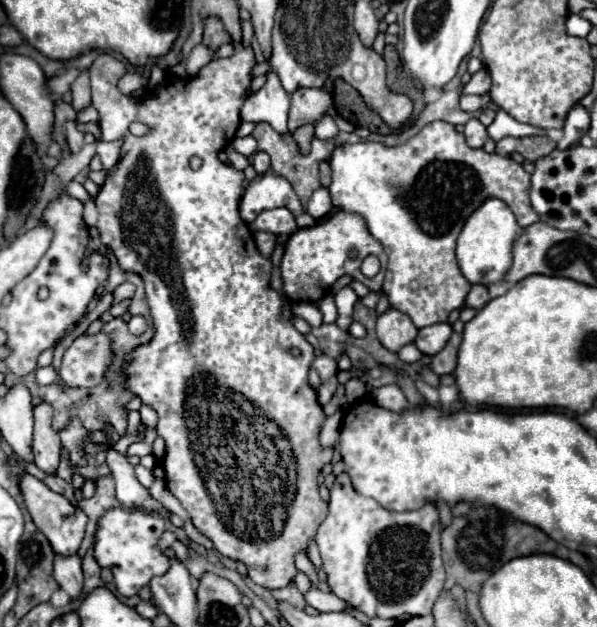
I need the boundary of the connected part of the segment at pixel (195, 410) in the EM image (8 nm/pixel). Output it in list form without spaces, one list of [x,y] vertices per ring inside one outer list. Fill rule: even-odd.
[[[208,16],[204,18],[204,36],[202,36],[202,44],[208,48],[208,50],[218,50],[222,44],[232,44],[234,46],[234,54],[230,58],[212,58],[204,68],[200,68],[200,72],[196,76],[188,76],[188,78],[180,78],[176,74],[166,74],[166,78],[152,90],[152,92],[146,92],[142,94],[140,98],[132,98],[132,96],[126,96],[118,90],[118,80],[126,74],[126,64],[116,60],[114,56],[110,54],[100,54],[94,64],[90,66],[90,88],[92,88],[92,106],[98,110],[98,126],[100,126],[100,132],[102,132],[102,140],[106,142],[112,142],[120,136],[124,136],[122,140],[122,148],[120,148],[120,160],[118,164],[108,172],[108,178],[100,190],[100,194],[96,196],[96,208],[100,212],[100,218],[98,218],[98,232],[100,232],[100,240],[102,244],[110,246],[118,258],[118,264],[128,270],[128,272],[136,272],[142,276],[144,284],[146,284],[146,296],[148,296],[148,304],[150,304],[150,312],[152,312],[152,318],[154,318],[154,336],[148,344],[144,346],[138,346],[136,350],[130,352],[128,356],[128,364],[126,364],[126,372],[128,372],[128,388],[148,406],[152,406],[156,412],[158,412],[158,434],[164,438],[166,442],[166,454],[162,458],[162,466],[164,466],[164,482],[166,482],[166,488],[180,500],[180,504],[186,508],[186,512],[190,514],[192,518],[192,524],[196,526],[196,530],[200,534],[204,534],[206,538],[210,538],[216,546],[216,550],[226,556],[226,558],[232,558],[232,560],[240,560],[246,564],[248,568],[248,576],[250,580],[254,580],[258,586],[264,586],[264,588],[284,588],[288,586],[288,582],[298,574],[298,568],[294,564],[294,556],[298,552],[306,552],[308,550],[308,542],[316,536],[316,530],[318,526],[322,524],[322,520],[326,518],[328,514],[328,502],[320,498],[318,494],[318,482],[316,482],[316,474],[318,470],[330,462],[332,458],[332,452],[328,448],[322,448],[320,446],[320,440],[318,440],[318,434],[320,434],[320,428],[326,420],[326,414],[322,410],[322,406],[318,404],[318,396],[316,396],[316,390],[310,386],[308,382],[308,370],[310,370],[310,364],[314,360],[314,348],[310,346],[310,342],[300,334],[296,332],[294,324],[292,324],[292,318],[284,318],[282,314],[282,308],[284,308],[284,300],[288,300],[290,304],[296,304],[296,302],[310,302],[310,304],[316,304],[320,298],[324,298],[324,294],[332,288],[332,284],[348,274],[352,276],[352,280],[358,280],[362,282],[364,286],[368,286],[370,290],[374,292],[380,292],[382,288],[382,280],[384,280],[384,274],[386,274],[386,264],[388,264],[388,258],[380,246],[378,240],[372,238],[372,234],[368,232],[362,216],[358,214],[348,214],[348,212],[342,212],[338,210],[328,222],[324,224],[314,224],[310,228],[300,228],[296,230],[294,234],[290,234],[286,246],[284,246],[284,254],[282,256],[280,270],[282,276],[282,294],[272,290],[270,288],[270,276],[272,276],[272,262],[270,258],[262,256],[260,250],[256,248],[256,242],[254,242],[254,236],[248,228],[248,224],[240,218],[240,212],[238,212],[238,206],[240,206],[240,198],[244,194],[244,174],[228,164],[222,164],[218,160],[218,152],[230,142],[230,138],[236,134],[236,128],[240,126],[240,108],[248,96],[248,88],[250,88],[250,82],[252,82],[252,68],[256,66],[256,58],[254,58],[254,50],[252,46],[244,46],[244,42],[238,42],[234,44],[232,36],[228,36],[224,24],[220,18],[216,16]],[[130,122],[144,122],[152,128],[152,132],[148,132],[146,136],[140,136],[136,138],[134,134],[130,134],[128,126]],[[190,156],[200,156],[202,158],[202,166],[198,170],[192,170],[190,168]],[[366,256],[378,256],[380,258],[380,272],[370,280],[366,278],[362,272],[360,272],[360,264]],[[292,350],[300,350],[300,356],[294,356]]]

